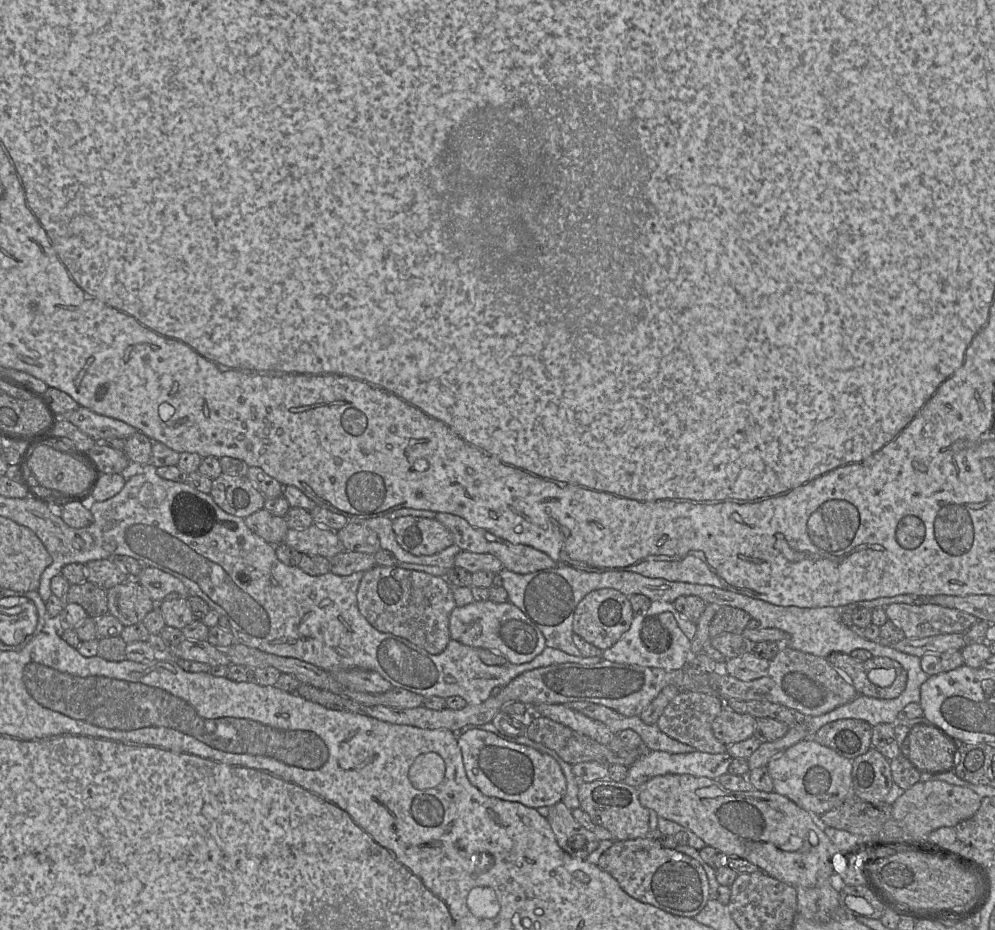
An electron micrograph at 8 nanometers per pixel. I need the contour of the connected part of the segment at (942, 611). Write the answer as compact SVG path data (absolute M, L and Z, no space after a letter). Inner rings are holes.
M893 603L885 607L888 620L896 623L906 638L925 638L941 634L964 633L978 619L964 611L937 604Z

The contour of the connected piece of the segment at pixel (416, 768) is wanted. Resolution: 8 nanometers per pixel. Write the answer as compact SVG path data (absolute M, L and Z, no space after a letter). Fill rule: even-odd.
M435 752L420 754L411 765L408 776L411 784L419 790L438 786L445 776L445 763Z

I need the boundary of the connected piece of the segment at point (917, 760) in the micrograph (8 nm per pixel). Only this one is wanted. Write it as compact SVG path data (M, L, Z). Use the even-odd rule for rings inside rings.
M916 727L901 748L914 766L928 772L948 768L955 759L954 746L932 727Z

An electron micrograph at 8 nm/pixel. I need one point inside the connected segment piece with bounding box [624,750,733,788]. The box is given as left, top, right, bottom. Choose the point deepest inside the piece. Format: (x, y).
(649, 764)

